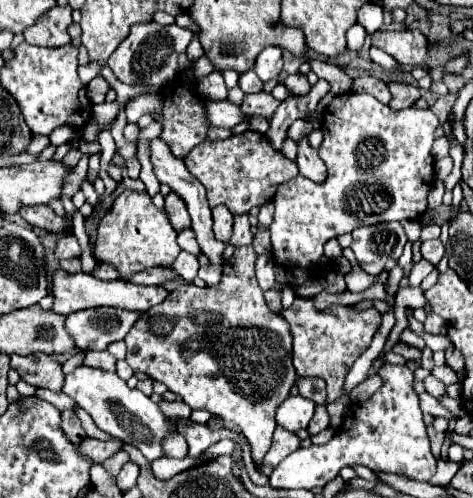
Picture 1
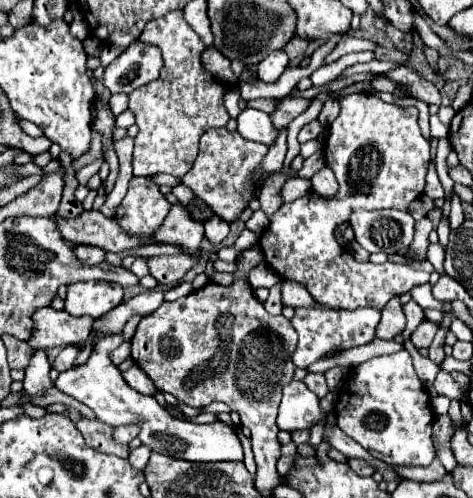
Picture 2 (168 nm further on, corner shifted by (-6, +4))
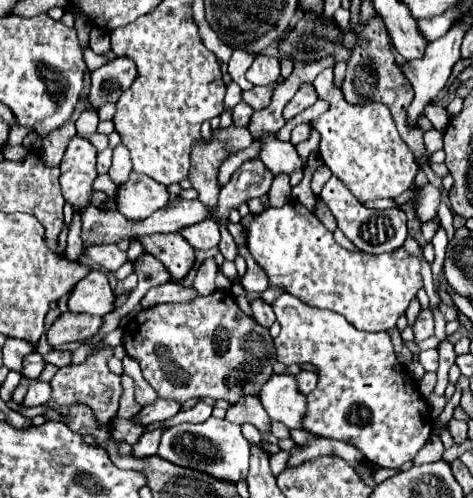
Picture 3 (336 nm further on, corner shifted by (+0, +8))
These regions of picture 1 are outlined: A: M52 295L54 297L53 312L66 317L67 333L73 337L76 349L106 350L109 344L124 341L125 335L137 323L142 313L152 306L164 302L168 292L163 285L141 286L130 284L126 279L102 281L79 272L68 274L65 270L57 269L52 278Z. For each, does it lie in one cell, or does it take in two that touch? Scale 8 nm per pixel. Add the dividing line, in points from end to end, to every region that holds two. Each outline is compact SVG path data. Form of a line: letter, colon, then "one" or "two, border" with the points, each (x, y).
A: two, border (142, 312), (136, 309), (101, 306), (74, 311), (66, 317)

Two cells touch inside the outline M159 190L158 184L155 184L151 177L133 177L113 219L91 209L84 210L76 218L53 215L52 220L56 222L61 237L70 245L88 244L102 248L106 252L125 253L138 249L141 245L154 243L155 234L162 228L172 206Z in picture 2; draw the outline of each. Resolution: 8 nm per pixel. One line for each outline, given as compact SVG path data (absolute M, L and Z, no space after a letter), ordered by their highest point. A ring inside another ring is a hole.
M133 177L113 216L123 232L140 238L141 245L154 243L155 234L162 228L172 206L159 190L151 177Z
M84 210L76 218L61 218L53 215L52 220L56 222L61 237L70 245L88 244L112 253L125 253L141 247L140 238L127 235L112 218L103 216L98 210Z

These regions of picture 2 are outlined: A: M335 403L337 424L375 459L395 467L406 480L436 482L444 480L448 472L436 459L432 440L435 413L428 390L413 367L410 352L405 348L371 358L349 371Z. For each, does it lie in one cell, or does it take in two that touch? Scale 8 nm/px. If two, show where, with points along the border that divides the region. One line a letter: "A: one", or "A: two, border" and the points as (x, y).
A: two, border (436, 459), (425, 466), (395, 467)

